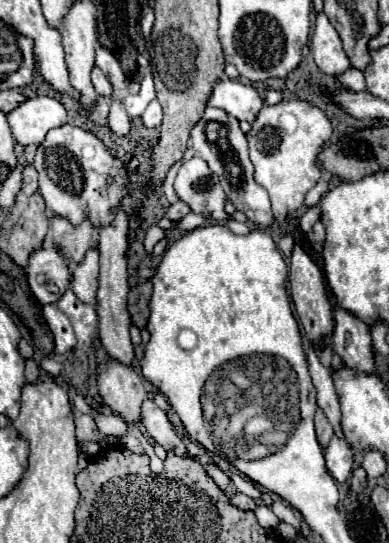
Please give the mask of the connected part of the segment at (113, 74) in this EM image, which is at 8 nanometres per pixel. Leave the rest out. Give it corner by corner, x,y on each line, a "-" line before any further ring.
98,48
96,50
96,66
102,68
102,72
106,74
106,78
110,80
110,84
116,88
116,90
124,90
128,88
128,80
118,64
118,60
106,50
106,48

